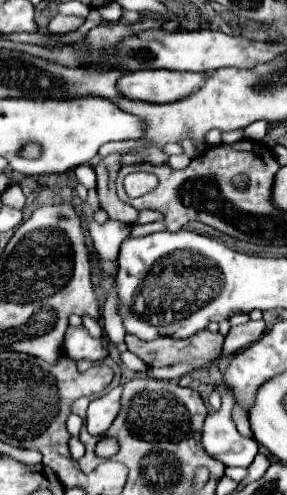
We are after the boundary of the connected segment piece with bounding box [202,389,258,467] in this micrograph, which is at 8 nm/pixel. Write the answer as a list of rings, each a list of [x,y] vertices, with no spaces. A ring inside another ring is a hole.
[[[222,389],[220,393],[222,407],[216,413],[210,413],[204,421],[204,451],[210,457],[222,461],[226,467],[248,467],[258,453],[258,443],[250,437],[242,437],[236,431],[236,425],[230,419],[234,405],[234,395],[230,393],[230,389]]]

